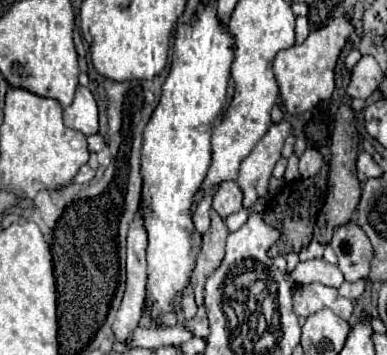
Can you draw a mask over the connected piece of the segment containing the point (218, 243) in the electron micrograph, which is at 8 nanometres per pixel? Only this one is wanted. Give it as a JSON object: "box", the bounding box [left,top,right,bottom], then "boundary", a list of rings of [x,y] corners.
{"box":[191,212,228,306],"boundary":[[[210,212],[210,228],[204,234],[202,242],[202,252],[196,260],[196,268],[191,276],[191,285],[196,294],[196,304],[202,306],[204,303],[204,286],[206,278],[218,268],[224,256],[224,246],[226,246],[226,236],[228,236],[228,226],[224,220],[218,216],[218,212]]]}

